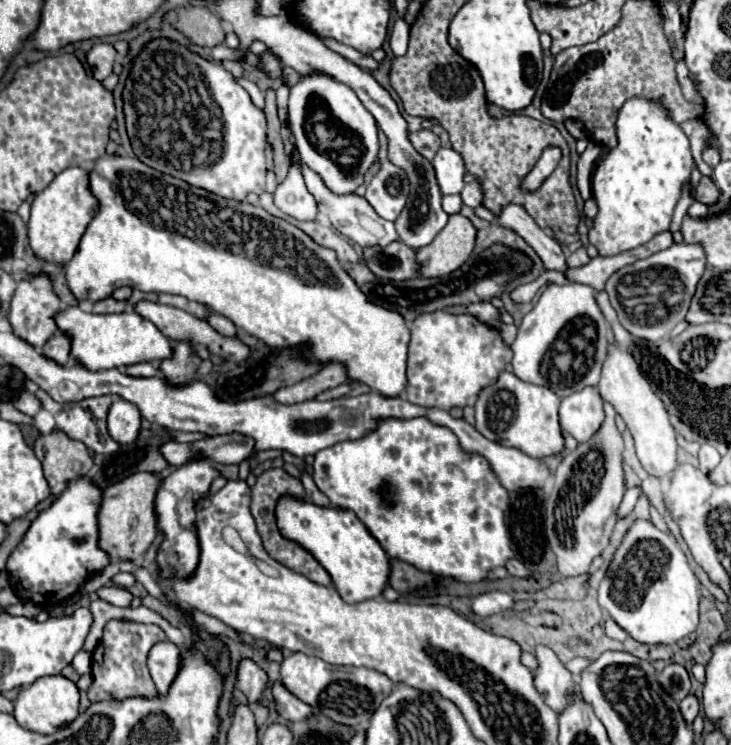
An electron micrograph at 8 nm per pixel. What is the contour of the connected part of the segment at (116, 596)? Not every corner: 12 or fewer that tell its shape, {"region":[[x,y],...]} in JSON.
{"region":[[102,586],[96,594],[112,606],[128,608],[132,592],[120,586]]}

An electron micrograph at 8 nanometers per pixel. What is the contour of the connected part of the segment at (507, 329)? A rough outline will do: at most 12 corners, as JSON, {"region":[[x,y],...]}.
{"region":[[500,324],[502,340],[506,346],[514,342],[518,328],[514,324]]}

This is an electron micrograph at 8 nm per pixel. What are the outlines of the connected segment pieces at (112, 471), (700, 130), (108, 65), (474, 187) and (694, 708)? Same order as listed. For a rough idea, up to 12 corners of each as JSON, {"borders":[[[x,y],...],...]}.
{"borders":[[[140,432],[134,444],[96,460],[104,488],[134,472],[164,474],[160,446],[172,432]],[[699,120],[684,123],[684,132],[699,171],[712,178],[713,169],[704,163],[702,152],[708,130]],[[96,44],[86,54],[96,80],[112,74],[116,48]],[[464,176],[460,194],[470,208],[482,204],[482,190],[474,176]],[[688,696],[680,702],[680,712],[688,726],[698,716],[698,700]]]}

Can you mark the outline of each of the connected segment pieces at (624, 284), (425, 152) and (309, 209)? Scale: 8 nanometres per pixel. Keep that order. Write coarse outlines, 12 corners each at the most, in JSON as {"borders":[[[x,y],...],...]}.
{"borders":[[[672,244],[606,282],[620,324],[658,342],[704,274],[700,244]],[[432,130],[410,132],[414,148],[428,160],[440,148]],[[292,166],[278,184],[274,204],[296,220],[316,220],[318,208]]]}

